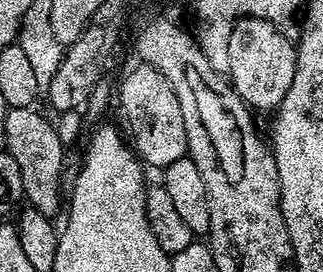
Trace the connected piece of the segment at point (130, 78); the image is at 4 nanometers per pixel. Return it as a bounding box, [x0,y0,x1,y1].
[118,64,188,167]

